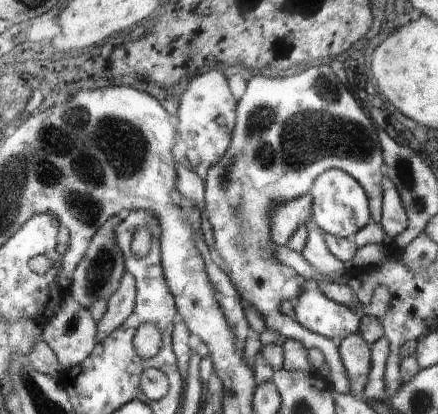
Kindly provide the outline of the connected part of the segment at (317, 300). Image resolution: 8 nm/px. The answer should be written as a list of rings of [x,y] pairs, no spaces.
[[[306,280],[304,292],[297,298],[295,319],[305,328],[333,340],[340,346],[342,340],[359,332],[361,313],[342,303],[328,298],[317,285],[316,281]]]

